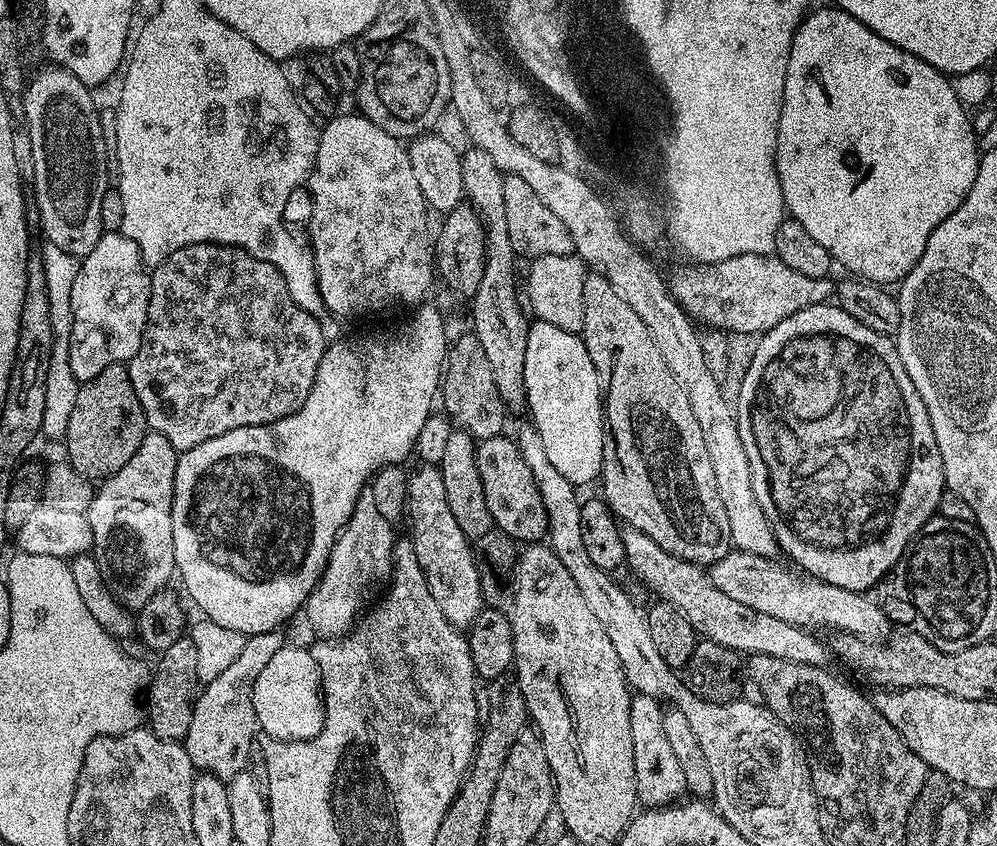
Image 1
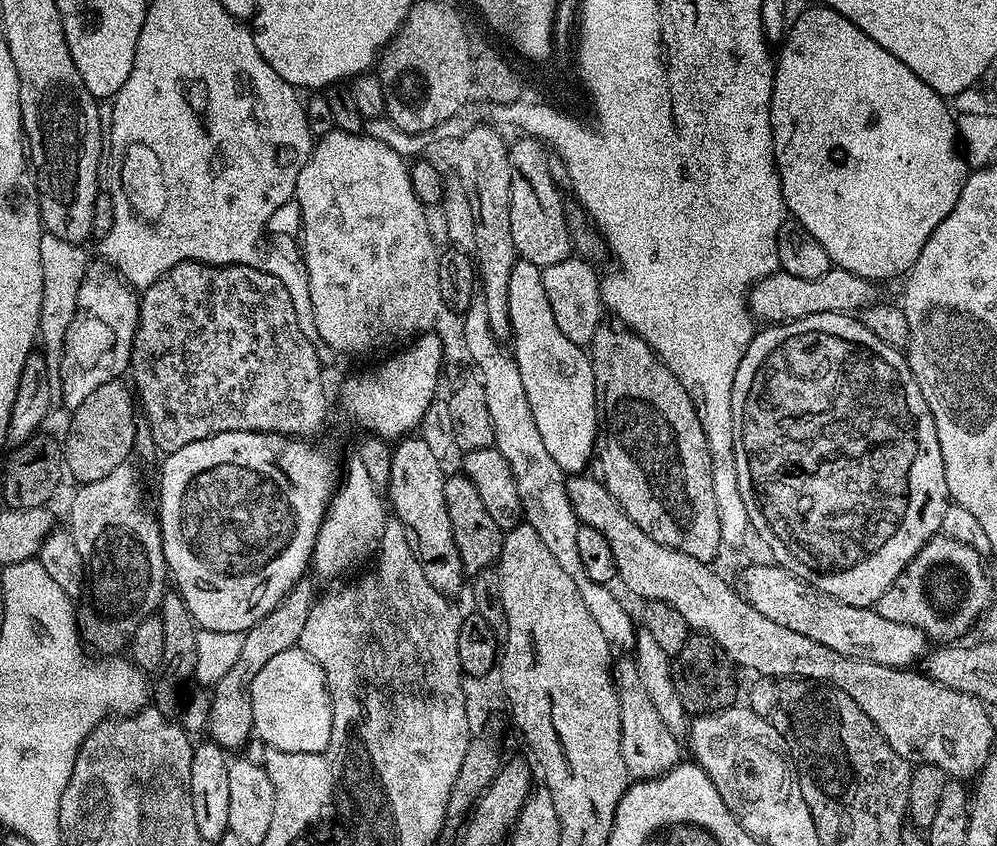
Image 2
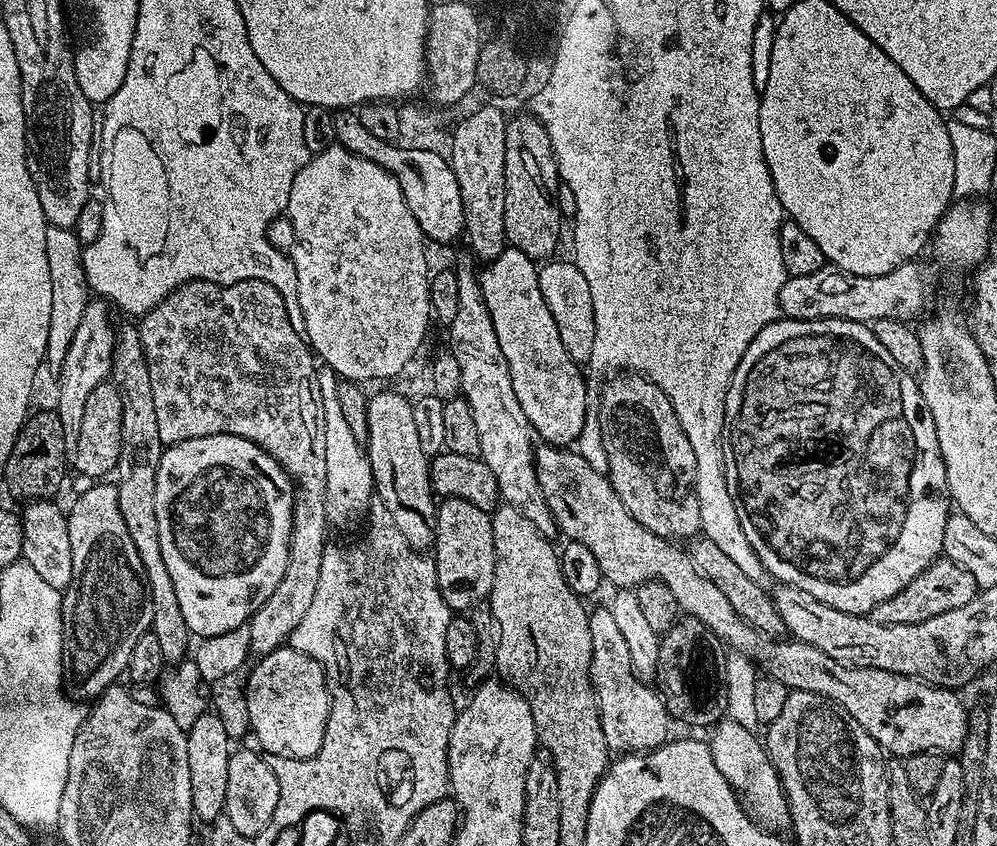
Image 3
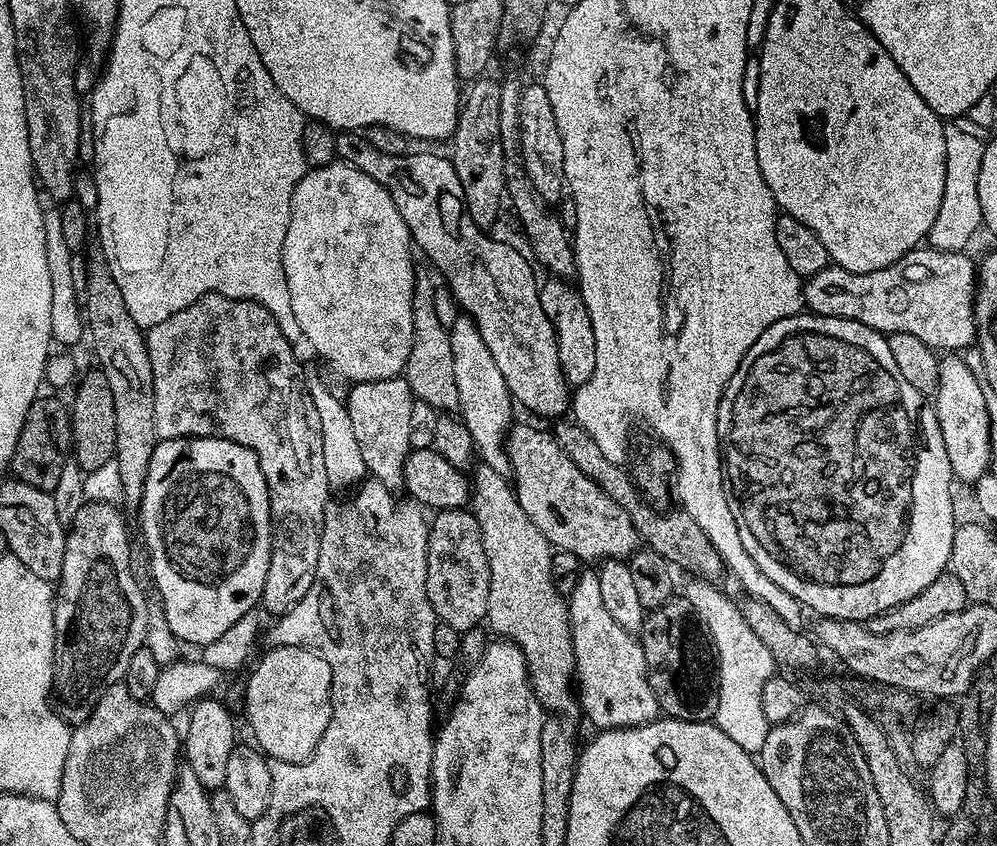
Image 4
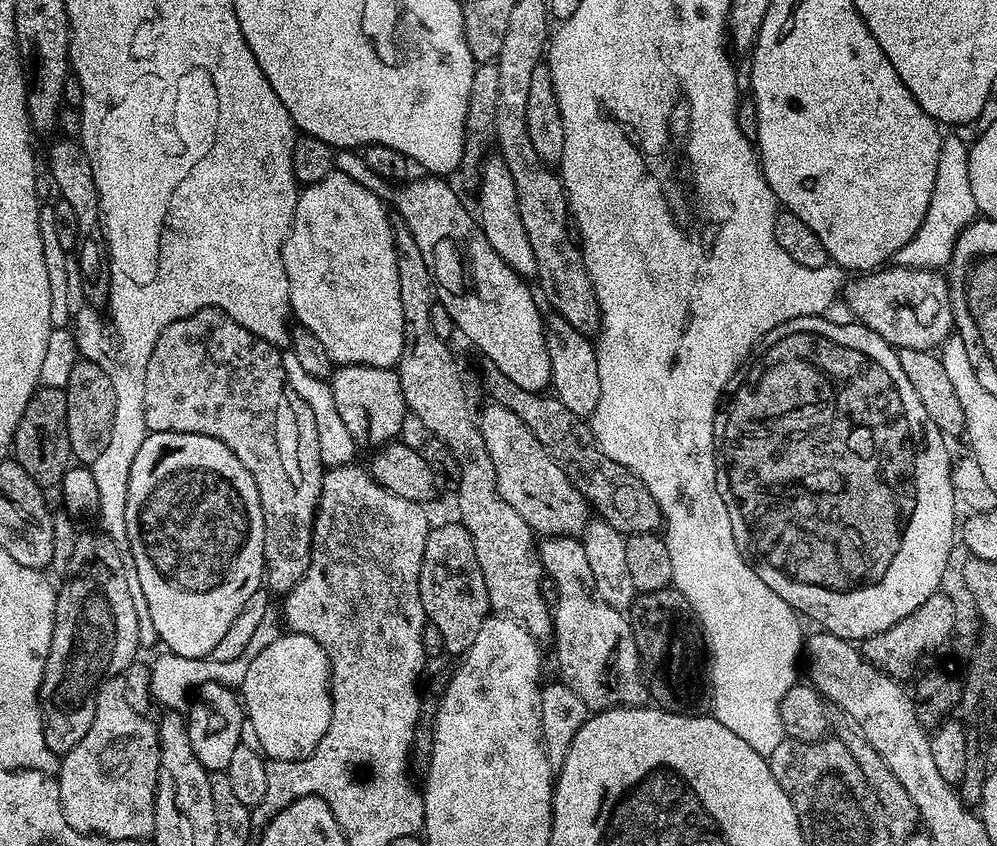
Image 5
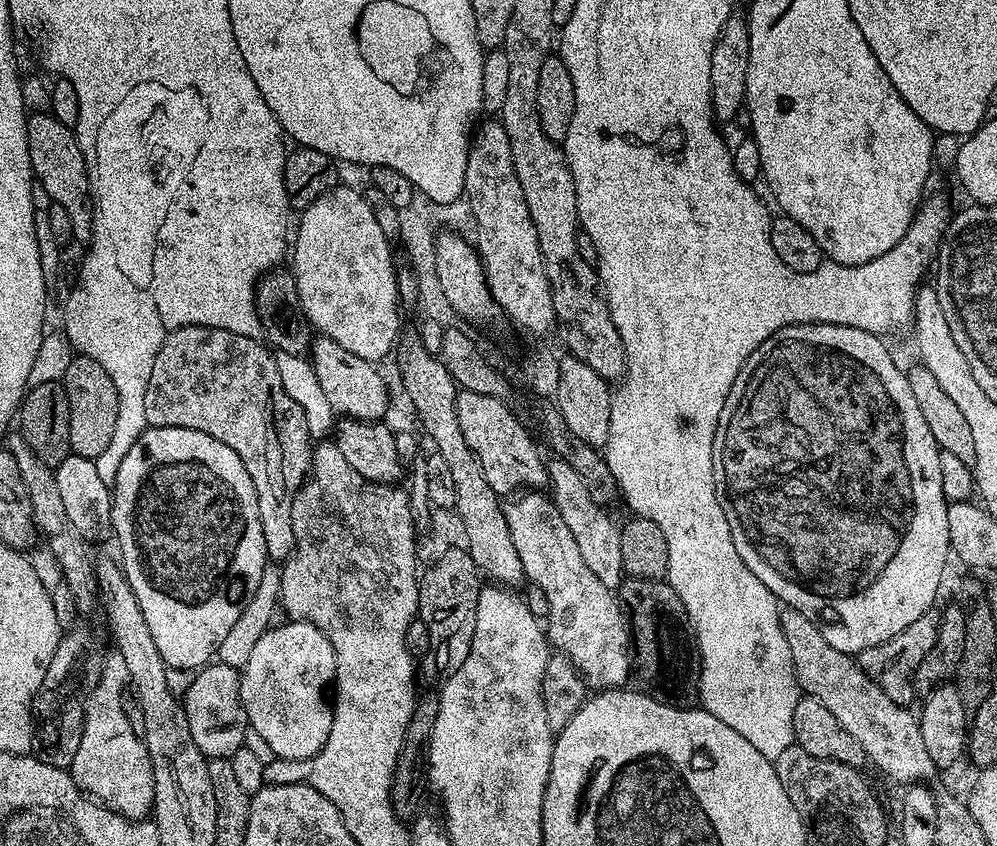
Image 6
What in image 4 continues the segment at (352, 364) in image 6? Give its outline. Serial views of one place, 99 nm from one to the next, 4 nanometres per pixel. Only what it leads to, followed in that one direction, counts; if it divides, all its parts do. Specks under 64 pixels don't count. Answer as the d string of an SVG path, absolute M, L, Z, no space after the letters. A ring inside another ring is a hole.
M403 375L385 380L362 380L353 383L348 391L346 403L350 422L354 426L354 440L357 448L362 450L367 475L371 479L381 480L393 494L405 487L404 467L413 449L410 442L410 406L413 399Z

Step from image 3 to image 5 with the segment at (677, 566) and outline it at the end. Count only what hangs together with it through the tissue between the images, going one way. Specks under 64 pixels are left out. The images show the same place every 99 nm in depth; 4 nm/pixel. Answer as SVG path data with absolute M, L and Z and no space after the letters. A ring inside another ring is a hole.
M493 402L486 404L481 412L479 409L478 423L482 442L486 442L486 450L490 452L490 462L494 462L498 494L502 494L502 498L510 502L510 507L541 537L579 537L590 519L587 498L575 488L562 466L531 433L530 427L518 418L518 414Z

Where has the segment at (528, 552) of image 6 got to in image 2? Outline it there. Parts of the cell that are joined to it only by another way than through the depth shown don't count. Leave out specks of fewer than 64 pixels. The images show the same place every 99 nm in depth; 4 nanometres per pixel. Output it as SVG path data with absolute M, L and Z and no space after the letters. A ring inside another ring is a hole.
M617 659L613 663L612 682L616 686L618 706L620 707L622 762L626 762L629 777L651 778L669 772L673 765L681 759L681 741L663 724L650 694L646 694L646 690L642 687L635 659Z

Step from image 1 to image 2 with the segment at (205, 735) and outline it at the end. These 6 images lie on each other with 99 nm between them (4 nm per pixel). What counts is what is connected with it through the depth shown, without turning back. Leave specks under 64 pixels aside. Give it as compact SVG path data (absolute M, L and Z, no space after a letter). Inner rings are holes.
M300 579L284 595L282 602L278 602L278 606L274 606L274 610L266 614L266 618L259 620L253 628L249 628L244 633L242 651L234 661L233 668L214 685L210 692L206 732L212 735L209 736L211 743L219 744L224 750L230 750L230 748L240 748L248 739L250 741L253 739L254 710L250 702L250 688L258 670L262 670L262 666L266 666L266 662L270 662L274 654L282 654L282 650L290 650L299 645L302 629L306 626L306 618L310 618L310 610L318 599L318 592L312 589L309 580Z

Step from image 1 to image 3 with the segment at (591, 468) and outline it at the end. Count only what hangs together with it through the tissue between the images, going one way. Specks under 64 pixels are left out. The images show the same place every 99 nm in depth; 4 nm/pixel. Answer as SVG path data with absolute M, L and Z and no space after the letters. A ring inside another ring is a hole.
M508 246L497 260L491 261L485 268L488 269L485 272L483 269L479 273L482 298L486 298L486 310L490 310L494 332L498 334L499 345L506 354L506 364L510 366L510 382L514 382L514 394L518 394L518 402L522 402L522 411L526 413L533 433L543 443L569 447L580 436L582 426L590 414L588 384L584 381L585 373L581 365L574 363L570 354L566 354L566 346L562 346L562 338L558 338L554 314L550 314L546 298L542 298L540 268L537 261L522 254L522 250Z

